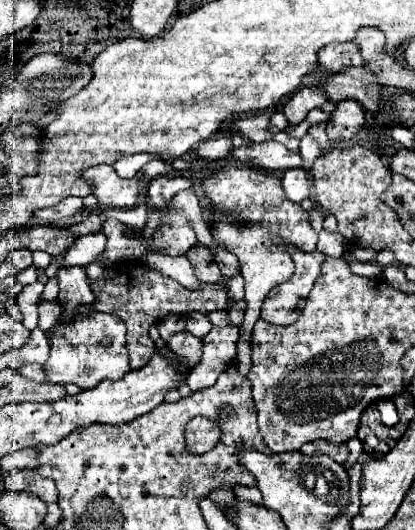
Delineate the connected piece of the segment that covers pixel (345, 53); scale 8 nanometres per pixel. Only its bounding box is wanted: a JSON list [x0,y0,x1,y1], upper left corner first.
[320,41,366,73]

